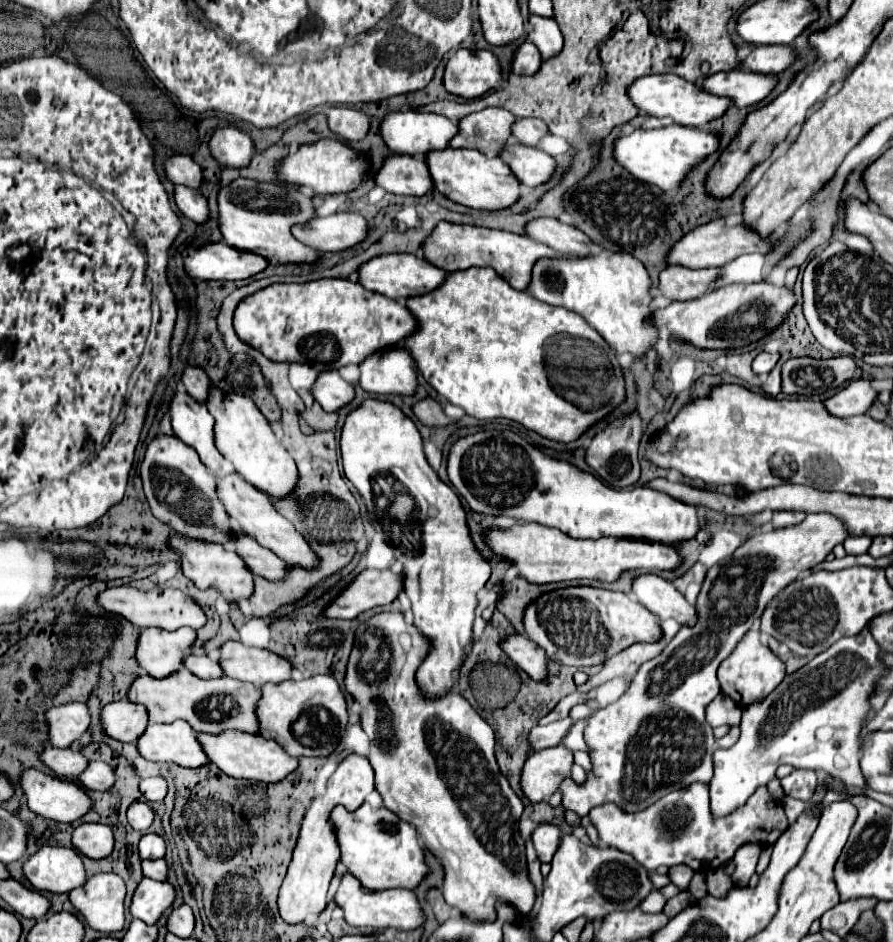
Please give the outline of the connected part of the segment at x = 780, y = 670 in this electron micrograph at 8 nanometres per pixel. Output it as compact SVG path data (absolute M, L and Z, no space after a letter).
M749 631L733 649L733 653L719 665L719 683L725 695L729 695L737 705L749 705L749 701L757 701L757 697L765 697L771 693L785 677L785 663L761 643L759 631Z

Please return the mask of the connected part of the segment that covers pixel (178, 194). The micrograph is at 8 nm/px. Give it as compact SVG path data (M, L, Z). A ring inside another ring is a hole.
M175 185L175 203L179 211L187 217L193 219L195 223L203 223L209 215L207 211L207 199L199 193L199 189L189 189L185 185Z

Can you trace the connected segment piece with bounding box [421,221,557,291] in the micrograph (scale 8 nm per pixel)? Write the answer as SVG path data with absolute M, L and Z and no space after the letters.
M441 221L431 231L421 251L423 251L423 257L431 265L437 265L439 269L445 269L445 271L457 271L457 269L467 269L467 267L491 267L509 285L513 285L513 289L519 289L519 291L525 291L529 277L531 277L533 261L537 261L537 257L557 257L553 249L525 235L477 227L477 225L457 225L449 221Z

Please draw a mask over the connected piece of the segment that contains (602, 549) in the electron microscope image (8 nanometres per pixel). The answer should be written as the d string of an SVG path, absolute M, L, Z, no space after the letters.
M537 523L513 525L509 529L491 527L483 531L483 541L497 557L505 557L519 569L519 577L529 583L559 583L575 579L599 579L615 581L623 571L629 569L675 569L681 563L681 557L671 545L659 541L637 541L637 539L619 539L619 537L601 537L601 539L575 539L557 529L549 529Z

